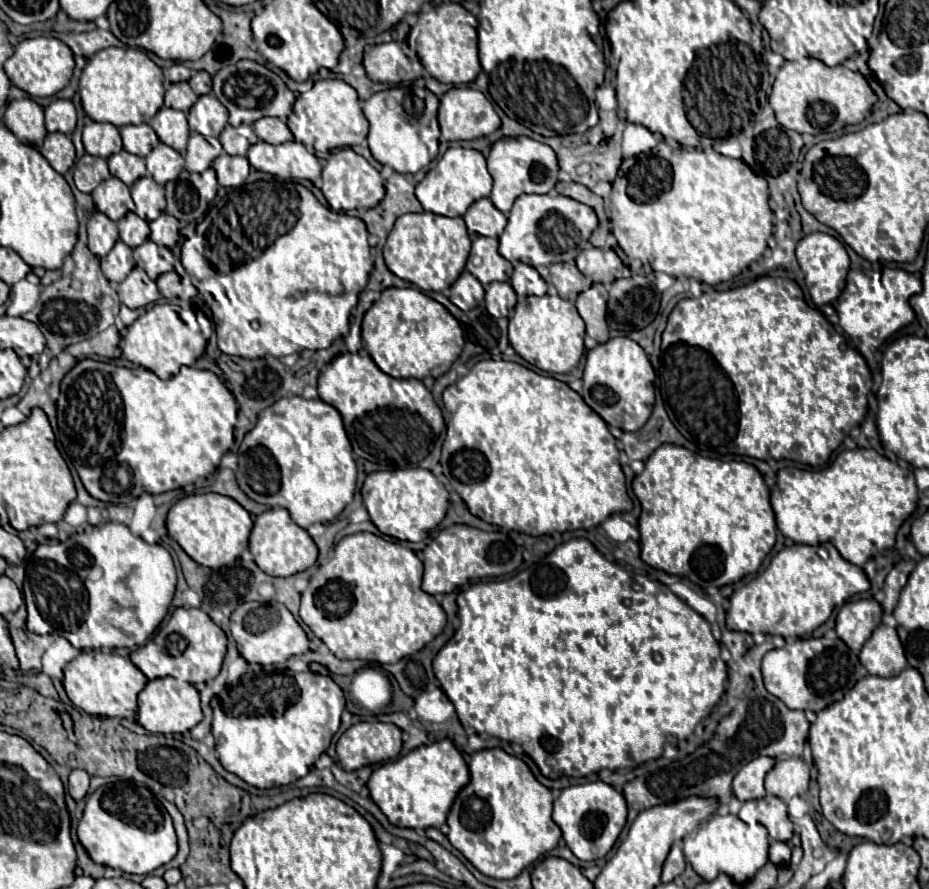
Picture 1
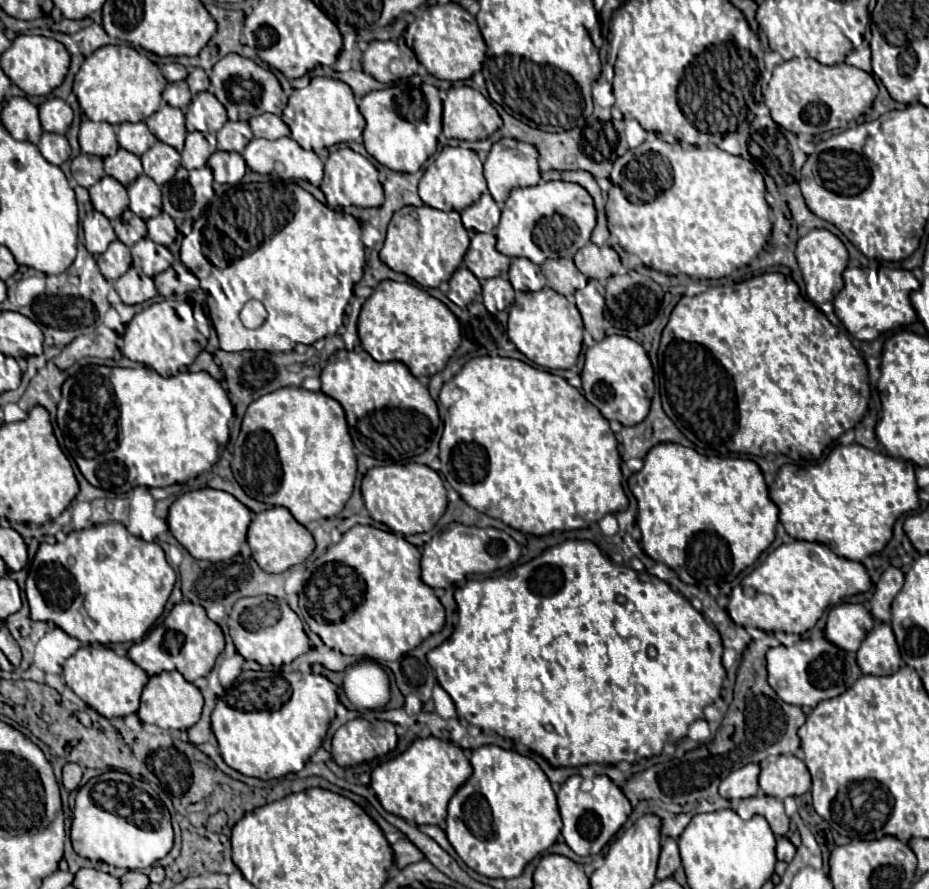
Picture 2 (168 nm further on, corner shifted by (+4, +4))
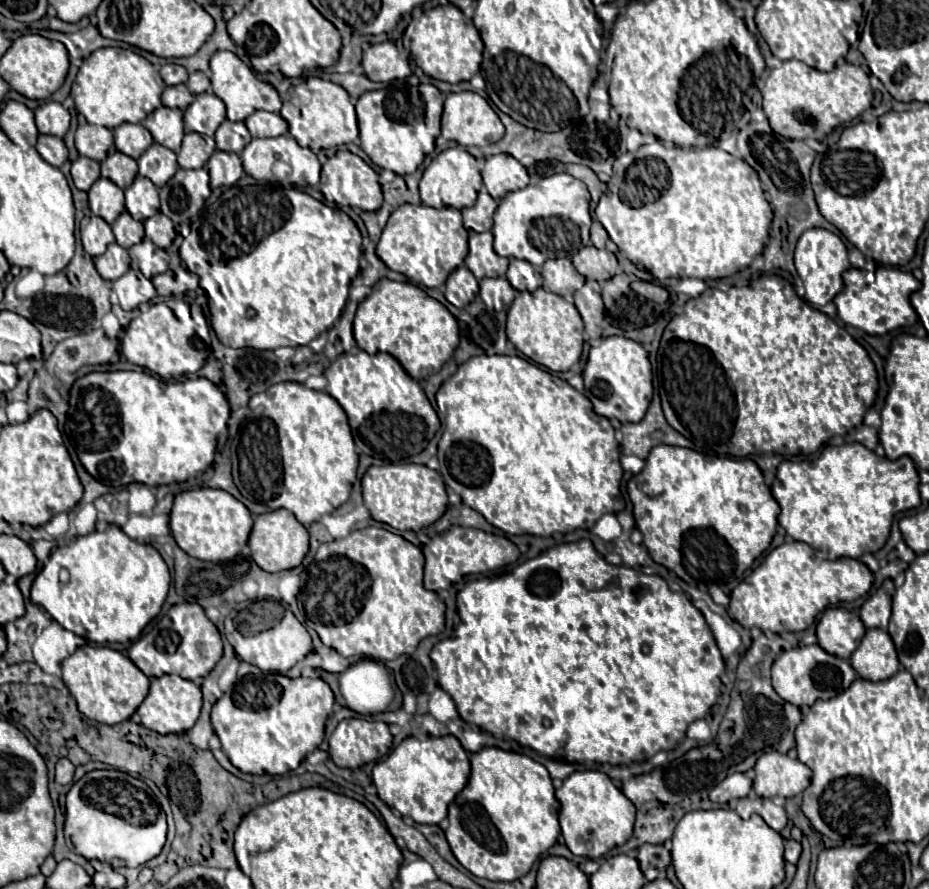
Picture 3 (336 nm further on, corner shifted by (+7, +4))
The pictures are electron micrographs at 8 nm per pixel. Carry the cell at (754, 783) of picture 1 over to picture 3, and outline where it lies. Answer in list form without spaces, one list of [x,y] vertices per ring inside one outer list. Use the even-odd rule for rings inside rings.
[[[734,773],[728,775],[724,781],[720,781],[716,787],[710,791],[710,799],[714,803],[728,803],[732,799],[746,797],[752,789],[752,781],[744,773]]]

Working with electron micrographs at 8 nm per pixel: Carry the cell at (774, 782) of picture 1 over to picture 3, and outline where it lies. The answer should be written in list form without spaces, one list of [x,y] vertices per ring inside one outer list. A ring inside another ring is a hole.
[[[778,751],[764,753],[756,761],[754,771],[756,771],[754,791],[758,797],[794,797],[794,795],[800,795],[808,787],[810,777],[812,777],[812,771],[804,763],[800,763],[798,759],[790,759],[788,755],[782,755]]]

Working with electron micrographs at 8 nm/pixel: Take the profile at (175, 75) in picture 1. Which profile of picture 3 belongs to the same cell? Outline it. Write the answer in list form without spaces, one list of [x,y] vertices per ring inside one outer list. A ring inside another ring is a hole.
[[[176,63],[164,65],[160,69],[160,75],[162,75],[162,79],[164,79],[166,85],[180,85],[180,83],[188,81],[188,71],[182,65],[176,65]]]

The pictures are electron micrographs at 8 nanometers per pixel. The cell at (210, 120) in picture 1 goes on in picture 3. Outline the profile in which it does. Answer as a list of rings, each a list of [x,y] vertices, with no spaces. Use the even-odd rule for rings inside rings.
[[[212,91],[196,95],[196,99],[184,111],[184,129],[200,135],[214,135],[220,123],[226,119],[226,107]]]

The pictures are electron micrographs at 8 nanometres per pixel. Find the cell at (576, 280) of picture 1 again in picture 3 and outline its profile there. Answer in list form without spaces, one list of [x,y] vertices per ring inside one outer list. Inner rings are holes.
[[[568,257],[548,259],[542,265],[540,275],[544,279],[544,289],[548,289],[556,295],[562,295],[568,301],[572,301],[574,291],[578,291],[582,285],[586,285],[584,277],[574,269],[574,265]]]

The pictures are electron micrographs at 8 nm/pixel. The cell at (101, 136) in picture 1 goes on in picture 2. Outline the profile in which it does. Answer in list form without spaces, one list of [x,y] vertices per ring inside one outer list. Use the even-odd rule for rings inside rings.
[[[85,119],[81,123],[79,145],[81,145],[81,151],[85,151],[89,155],[97,155],[97,157],[115,155],[115,151],[119,149],[113,125],[105,123],[105,121],[95,123],[91,119]]]

